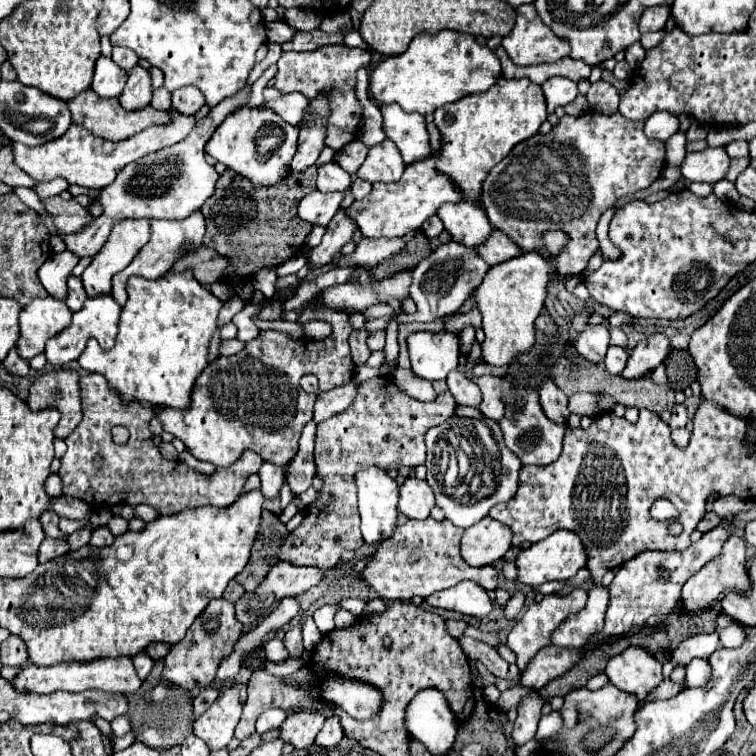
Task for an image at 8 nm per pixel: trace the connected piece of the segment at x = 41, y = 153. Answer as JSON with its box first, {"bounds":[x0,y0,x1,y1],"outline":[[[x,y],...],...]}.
{"bounds":[15,110,195,190],"outline":[[[169,110],[173,120],[165,126],[153,126],[149,130],[143,130],[141,134],[135,134],[133,138],[127,138],[123,142],[109,142],[103,138],[93,136],[93,132],[85,130],[79,124],[73,124],[61,138],[55,142],[47,142],[45,146],[25,146],[15,144],[15,158],[17,164],[35,180],[53,180],[53,178],[65,178],[69,184],[85,186],[91,190],[101,190],[109,186],[119,170],[123,170],[127,164],[137,162],[139,158],[153,154],[165,146],[171,146],[175,142],[181,142],[195,126],[195,116],[181,116],[175,110]]]}

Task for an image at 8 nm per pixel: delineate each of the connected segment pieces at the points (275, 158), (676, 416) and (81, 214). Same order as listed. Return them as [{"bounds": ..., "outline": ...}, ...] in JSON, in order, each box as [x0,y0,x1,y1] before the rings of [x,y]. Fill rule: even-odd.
[{"bounds":[205,108,299,186],"outline":[[[239,108],[215,130],[205,146],[205,152],[217,162],[231,168],[235,174],[251,180],[257,186],[275,186],[289,176],[289,164],[297,152],[299,126],[277,118],[269,110],[261,108]],[[269,132],[269,136],[265,136]]]},{"bounds":[669,404,689,428],"outline":[[[675,404],[675,408],[671,410],[671,422],[669,422],[669,426],[671,428],[679,428],[679,426],[685,426],[687,422],[689,422],[687,408],[683,404]]]},{"bounds":[43,196,93,234],"outline":[[[59,196],[43,200],[53,222],[63,234],[75,234],[93,222],[93,216],[77,200],[61,200]]]}]

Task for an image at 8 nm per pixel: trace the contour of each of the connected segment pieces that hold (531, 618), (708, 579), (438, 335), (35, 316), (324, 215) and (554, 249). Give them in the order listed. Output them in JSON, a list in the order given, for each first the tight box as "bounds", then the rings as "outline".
[{"bounds":[507,592,571,670],"outline":[[[571,592],[565,596],[549,594],[541,602],[533,602],[523,618],[513,626],[507,636],[507,646],[517,654],[519,670],[525,670],[533,656],[549,646],[553,630],[557,630],[569,616],[569,598]]]},{"bounds":[681,536,751,612],"outline":[[[737,536],[729,538],[729,542],[725,542],[725,548],[721,550],[721,554],[713,560],[709,560],[697,574],[693,574],[693,578],[689,578],[689,582],[685,582],[683,586],[683,598],[681,604],[685,608],[685,612],[701,612],[705,608],[709,608],[715,600],[719,600],[719,594],[723,590],[737,590],[737,592],[747,592],[751,586],[749,576],[747,576],[747,556],[745,556],[745,542]]]},{"bounds":[405,332,459,380],"outline":[[[413,332],[405,342],[413,372],[423,380],[445,380],[459,364],[457,336],[451,332]]]},{"bounds":[17,298,71,360],"outline":[[[37,298],[19,314],[19,340],[17,354],[25,360],[35,358],[45,350],[45,342],[55,338],[71,322],[71,310],[63,300]]]},{"bounds":[299,190,343,226],"outline":[[[319,190],[309,192],[299,202],[299,216],[311,224],[327,226],[337,214],[341,200],[343,200],[343,192],[333,192],[333,194],[323,194]]]},{"bounds":[543,230,569,256],"outline":[[[559,230],[559,232],[549,232],[547,236],[543,236],[545,248],[547,248],[553,256],[561,250],[561,246],[563,246],[567,240],[569,240],[569,238],[565,238],[565,234],[561,234],[561,230]]]}]

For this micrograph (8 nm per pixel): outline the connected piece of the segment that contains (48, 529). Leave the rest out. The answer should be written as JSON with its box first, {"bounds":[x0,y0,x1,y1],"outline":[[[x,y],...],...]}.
{"bounds":[41,510,67,540],"outline":[[[45,510],[41,514],[41,524],[43,524],[43,530],[45,530],[45,536],[47,538],[61,538],[61,540],[67,540],[67,534],[63,534],[59,530],[59,516],[53,512],[53,510]]]}

